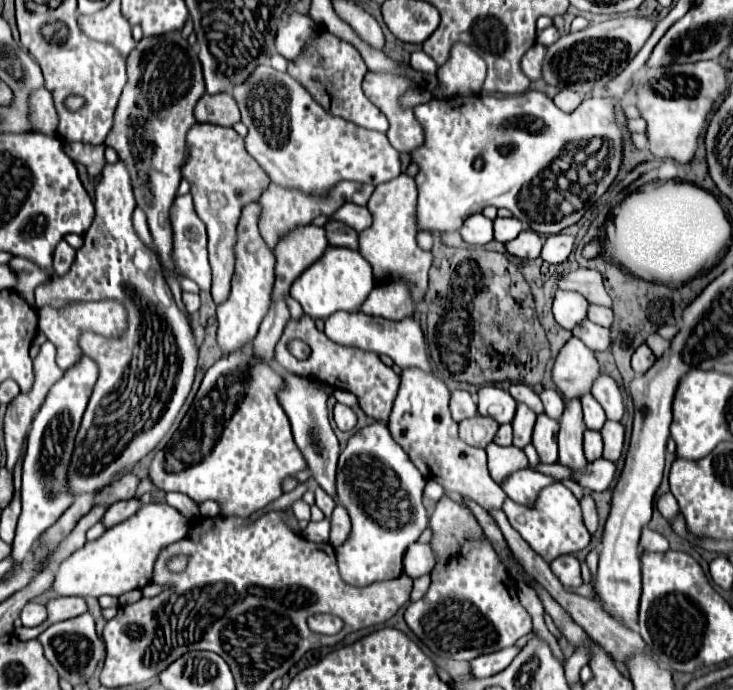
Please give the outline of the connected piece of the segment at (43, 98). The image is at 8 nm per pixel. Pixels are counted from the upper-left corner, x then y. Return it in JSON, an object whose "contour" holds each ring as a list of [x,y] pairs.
{"contour":[[[38,89],[30,97],[30,117],[34,119],[34,125],[38,127],[38,131],[46,135],[56,135],[58,115],[52,103],[52,95],[46,89]]]}

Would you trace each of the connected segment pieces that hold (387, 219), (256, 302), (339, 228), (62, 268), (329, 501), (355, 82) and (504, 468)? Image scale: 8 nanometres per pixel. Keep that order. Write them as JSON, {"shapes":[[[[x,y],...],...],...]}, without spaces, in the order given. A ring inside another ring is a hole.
{"shapes":[[[[406,173],[388,183],[378,185],[368,201],[368,209],[374,221],[366,231],[360,233],[360,255],[372,265],[374,279],[390,281],[396,277],[406,277],[412,283],[414,297],[422,301],[428,285],[428,269],[432,267],[434,255],[432,251],[420,249],[416,243],[418,235],[416,203],[418,203],[416,181]]],[[[248,203],[242,209],[242,217],[236,227],[238,239],[234,245],[236,269],[232,277],[232,293],[226,299],[226,303],[218,305],[218,345],[222,347],[222,353],[236,351],[238,347],[250,343],[258,333],[258,327],[270,307],[276,259],[260,235],[260,229],[258,229],[260,215],[262,215],[262,207],[258,203]]],[[[328,221],[324,229],[326,229],[326,235],[328,235],[328,243],[332,247],[348,247],[348,249],[358,251],[358,231],[354,231],[346,223]]],[[[60,241],[60,243],[58,243],[58,247],[54,249],[52,271],[54,271],[56,275],[64,275],[64,273],[70,269],[70,265],[72,265],[74,255],[76,255],[76,251],[74,251],[66,241]]],[[[316,487],[316,505],[322,509],[322,513],[324,513],[326,517],[330,517],[332,511],[334,511],[334,507],[336,507],[334,499],[332,499],[330,495],[326,495],[320,487]]],[[[322,31],[318,35],[318,39],[314,39],[314,43],[308,49],[304,49],[296,61],[288,61],[288,63],[290,63],[290,67],[288,67],[290,75],[296,81],[300,81],[328,113],[338,115],[346,121],[352,121],[360,127],[386,133],[386,129],[388,129],[386,115],[364,95],[364,91],[360,87],[368,67],[354,45],[334,37],[328,31]]],[[[490,443],[486,447],[486,453],[488,453],[488,471],[496,483],[504,483],[506,477],[510,477],[510,473],[528,467],[524,451],[514,445],[498,447],[496,443]]]]}

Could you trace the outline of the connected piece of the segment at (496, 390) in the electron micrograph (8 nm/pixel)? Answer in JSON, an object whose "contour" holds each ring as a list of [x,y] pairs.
{"contour":[[[484,385],[478,391],[478,413],[490,415],[498,423],[512,423],[516,413],[516,399],[496,385]]]}

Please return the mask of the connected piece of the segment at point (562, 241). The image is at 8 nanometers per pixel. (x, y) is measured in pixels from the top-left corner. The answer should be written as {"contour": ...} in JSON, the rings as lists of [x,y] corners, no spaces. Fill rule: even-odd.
{"contour":[[[564,233],[550,235],[542,247],[540,257],[546,263],[554,263],[554,265],[564,263],[574,249],[574,241],[576,241],[576,237],[572,237],[572,235],[564,235]]]}

